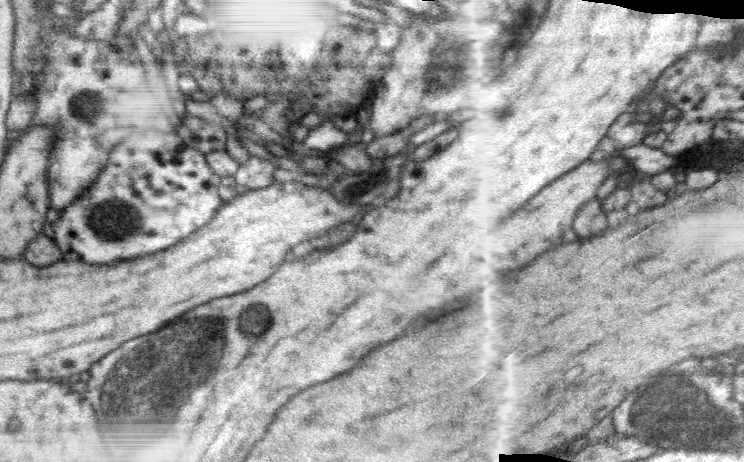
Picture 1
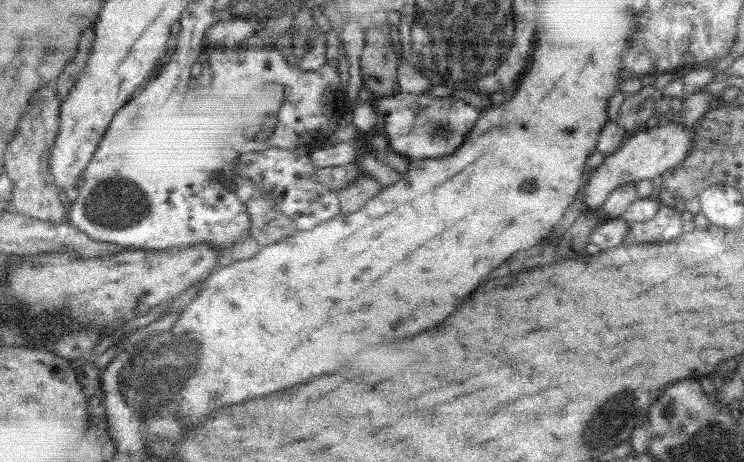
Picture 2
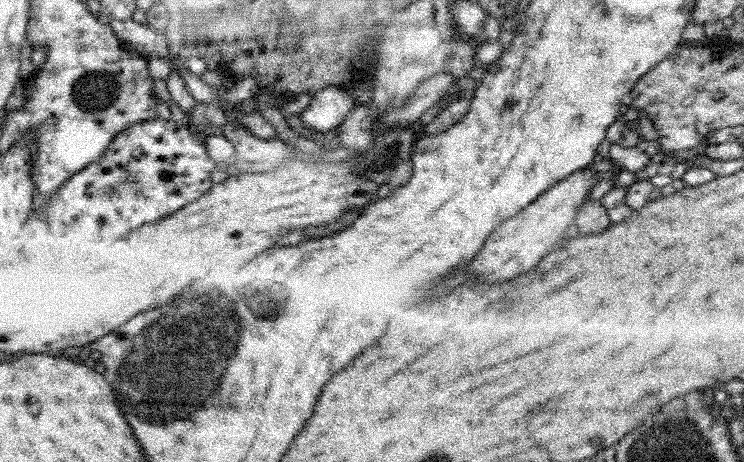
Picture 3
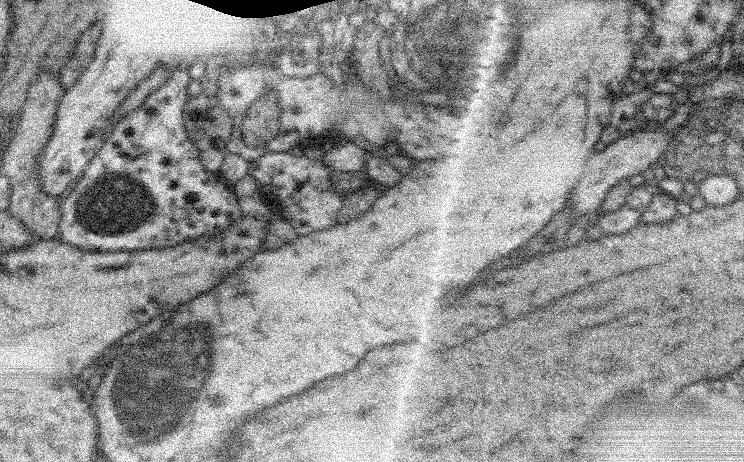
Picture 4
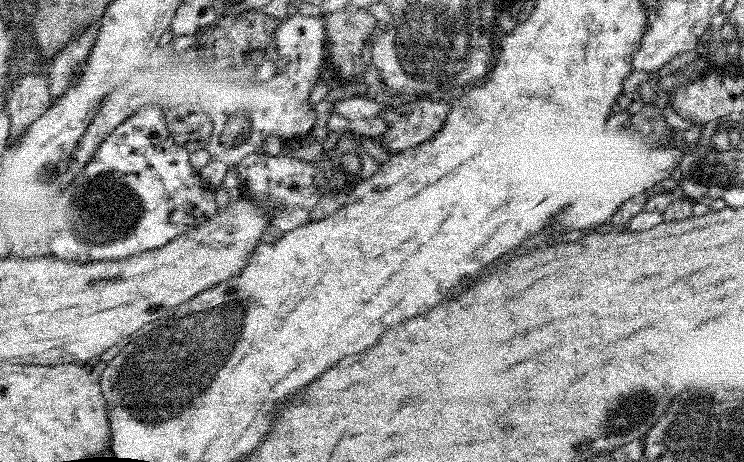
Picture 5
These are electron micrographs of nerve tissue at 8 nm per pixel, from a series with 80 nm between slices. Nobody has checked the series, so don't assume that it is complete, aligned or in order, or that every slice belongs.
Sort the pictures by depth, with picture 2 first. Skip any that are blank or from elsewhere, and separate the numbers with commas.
2, 4, 5, 1, 3

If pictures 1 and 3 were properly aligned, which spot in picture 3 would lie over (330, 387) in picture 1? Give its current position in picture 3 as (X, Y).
(358, 371)

